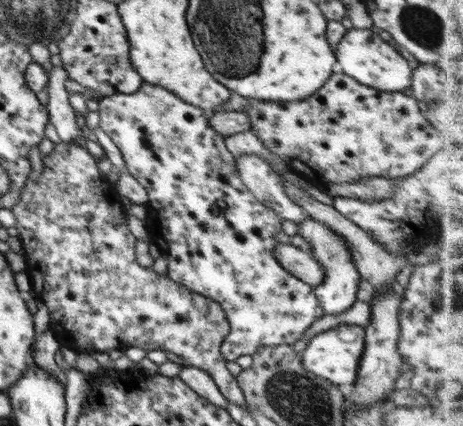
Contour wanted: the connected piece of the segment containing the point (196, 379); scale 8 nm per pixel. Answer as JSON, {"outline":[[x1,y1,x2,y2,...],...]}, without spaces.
{"outline":[[184,364,181,366,178,376,200,397,206,398,210,403,218,407,225,408,227,406,227,399,222,395,222,392,218,389,210,374,206,373,203,369]]}

